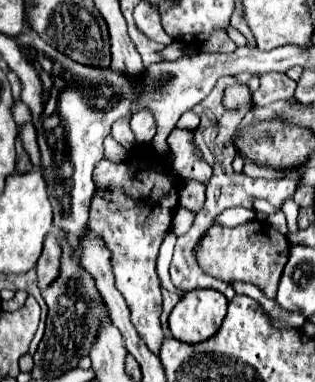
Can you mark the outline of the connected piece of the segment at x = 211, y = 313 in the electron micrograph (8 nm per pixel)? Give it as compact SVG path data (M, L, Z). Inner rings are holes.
M214 289L188 291L170 313L168 327L174 339L196 345L196 339L210 339L222 325L228 309L228 299Z

